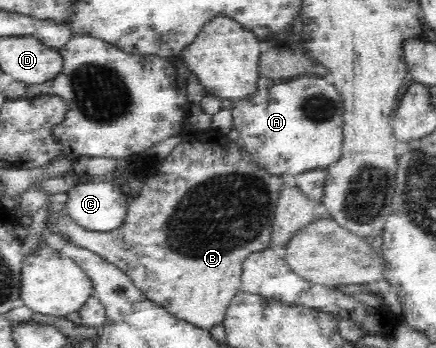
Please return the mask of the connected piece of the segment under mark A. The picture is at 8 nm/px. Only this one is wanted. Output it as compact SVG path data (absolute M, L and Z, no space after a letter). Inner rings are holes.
M306 72L288 79L261 77L254 92L233 100L232 105L233 123L240 132L238 139L250 152L254 162L270 173L293 180L306 171L327 171L342 157L344 100L329 77Z

